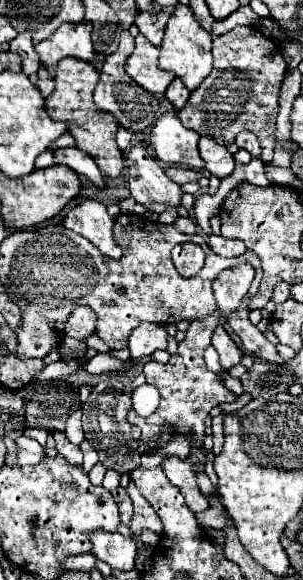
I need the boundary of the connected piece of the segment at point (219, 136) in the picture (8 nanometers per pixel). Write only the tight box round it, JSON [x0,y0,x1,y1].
[178,26,286,162]

